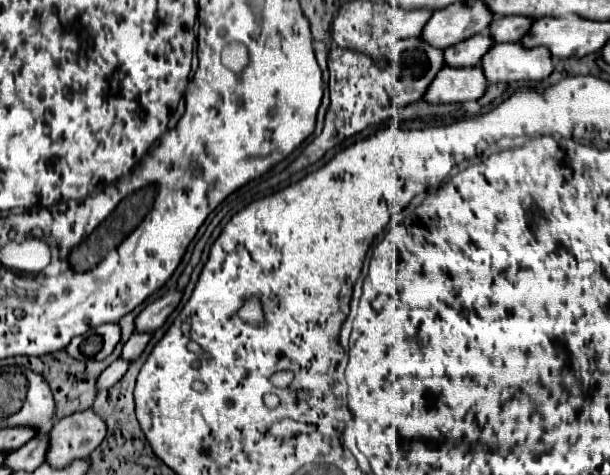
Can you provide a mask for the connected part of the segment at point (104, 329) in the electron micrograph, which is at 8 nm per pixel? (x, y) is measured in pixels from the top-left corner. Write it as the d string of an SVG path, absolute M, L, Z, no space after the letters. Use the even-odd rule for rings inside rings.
M103 324L97 328L97 334L103 338L103 348L95 354L95 360L105 360L119 344L121 328L119 328L119 324Z

